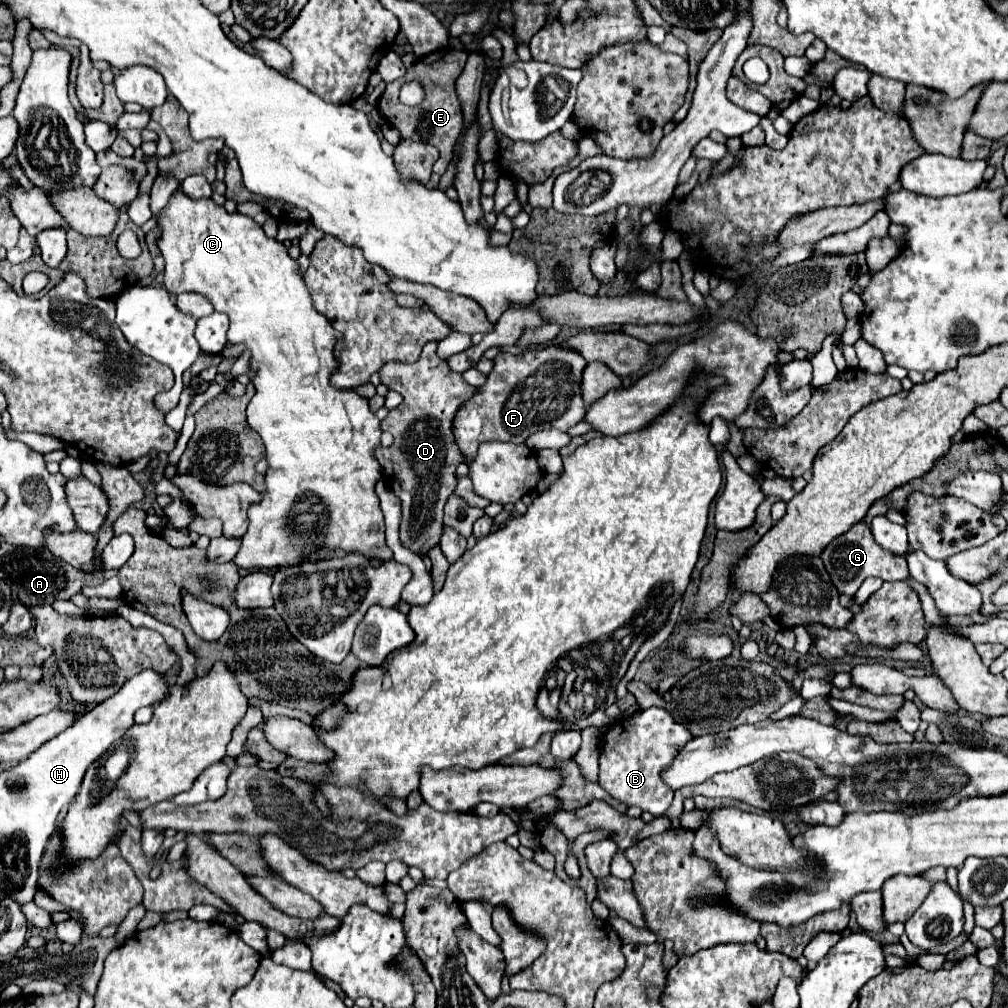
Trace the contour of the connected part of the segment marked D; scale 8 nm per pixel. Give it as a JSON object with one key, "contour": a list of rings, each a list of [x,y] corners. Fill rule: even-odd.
{"contour":[[[426,343],[416,363],[386,363],[380,371],[380,383],[398,391],[402,403],[382,419],[382,431],[390,431],[394,443],[390,447],[376,447],[374,457],[382,467],[384,481],[390,483],[402,501],[400,543],[424,557],[430,547],[440,543],[444,505],[456,489],[456,467],[466,461],[454,441],[452,421],[458,407],[474,395],[476,387],[450,371],[446,361],[436,355],[436,343]]]}

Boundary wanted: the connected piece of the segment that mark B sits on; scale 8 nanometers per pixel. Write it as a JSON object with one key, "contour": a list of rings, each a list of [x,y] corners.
{"contour":[[[650,707],[636,717],[616,721],[604,733],[604,753],[600,757],[598,779],[600,787],[628,807],[636,805],[642,811],[650,811],[654,817],[660,817],[670,807],[674,795],[674,791],[670,791],[670,787],[662,781],[662,771],[670,767],[674,755],[688,743],[688,739],[694,739],[694,735],[660,707]]]}

